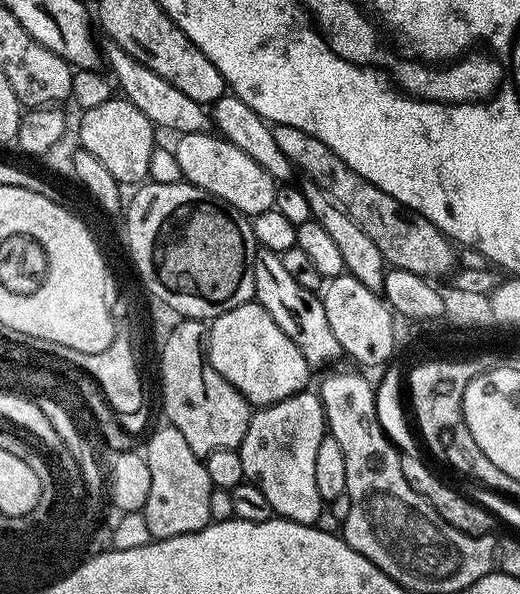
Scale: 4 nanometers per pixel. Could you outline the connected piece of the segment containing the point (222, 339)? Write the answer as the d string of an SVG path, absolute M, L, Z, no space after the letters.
M255 302L234 306L234 310L226 310L226 314L211 321L206 332L206 351L214 370L253 406L277 404L296 396L309 387L308 379L314 376L306 358L302 358L302 350L286 338L278 322Z

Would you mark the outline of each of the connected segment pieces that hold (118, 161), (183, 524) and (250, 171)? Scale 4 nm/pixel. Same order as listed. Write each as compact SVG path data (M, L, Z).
M113 98L102 102L102 106L85 108L79 113L80 115L80 141L79 147L90 150L110 174L122 186L140 186L149 179L150 158L153 150L158 146L157 129L128 100L123 98Z
M163 426L148 440L148 449L143 449L142 455L150 466L150 494L146 498L142 509L146 518L146 526L150 529L153 540L169 540L178 538L182 534L190 534L202 530L212 520L210 514L210 494L213 486L210 482L210 474L206 474L206 466L203 459L190 450L186 438L178 434L178 430L171 426Z
M185 132L174 144L174 151L181 174L187 183L198 186L215 196L224 204L234 206L245 216L251 218L274 207L274 194L277 181L250 154L242 154L238 146L234 146L219 134L206 132Z

